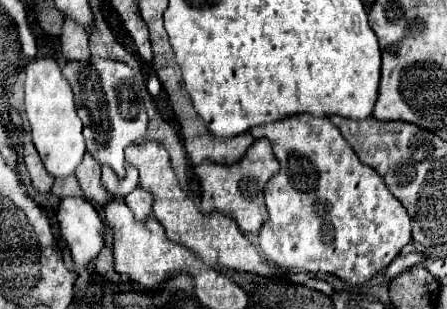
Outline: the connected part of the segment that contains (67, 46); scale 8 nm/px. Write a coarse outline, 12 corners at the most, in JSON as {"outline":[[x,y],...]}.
{"outline":[[65,19],[61,47],[67,61],[87,63],[89,35]]}

